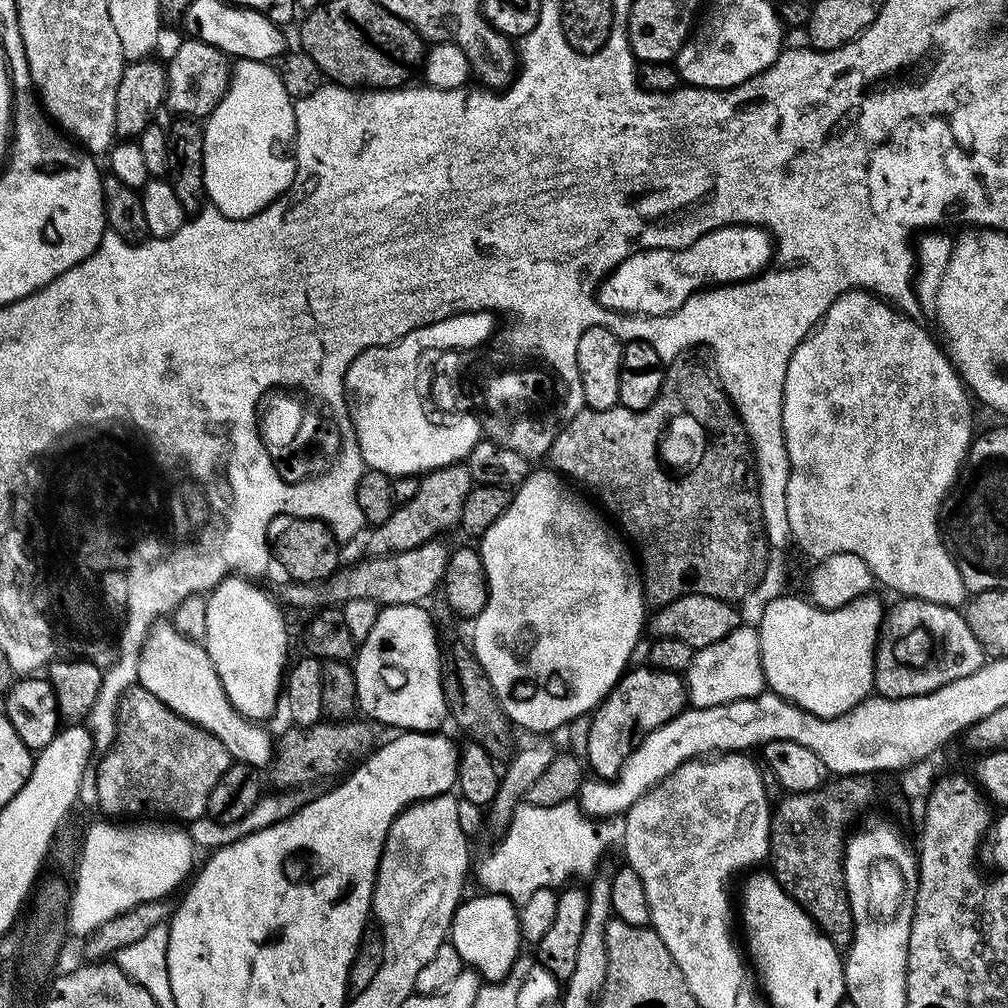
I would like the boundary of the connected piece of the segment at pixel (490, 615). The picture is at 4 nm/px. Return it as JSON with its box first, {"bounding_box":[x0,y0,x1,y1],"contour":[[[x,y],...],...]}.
{"bounding_box":[470,471,646,732],"contour":[[[533,471],[529,474],[524,483],[515,489],[506,514],[502,514],[502,518],[498,518],[498,522],[494,522],[494,526],[490,526],[490,530],[486,530],[486,534],[479,537],[478,551],[488,579],[488,605],[484,607],[482,614],[476,616],[471,625],[473,628],[470,647],[477,662],[482,666],[482,670],[490,678],[490,686],[494,690],[502,710],[517,729],[525,728],[528,732],[552,732],[555,728],[560,728],[563,724],[578,719],[579,716],[587,717],[592,709],[597,708],[604,701],[605,696],[624,675],[630,664],[628,659],[631,658],[632,651],[635,650],[636,643],[640,640],[640,631],[643,628],[645,631],[646,628],[644,581],[629,545],[621,539],[617,529],[599,511],[596,513],[582,497],[575,496],[570,489],[560,485],[561,477],[555,471],[547,471]]]}

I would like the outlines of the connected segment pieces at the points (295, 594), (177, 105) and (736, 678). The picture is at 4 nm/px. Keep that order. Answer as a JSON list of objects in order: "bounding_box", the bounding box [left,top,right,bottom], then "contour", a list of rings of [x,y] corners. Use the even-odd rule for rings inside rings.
[{"bounding_box":[283,538,450,610],"contour":[[[437,538],[414,550],[364,558],[361,564],[356,564],[353,568],[341,567],[330,579],[319,584],[285,583],[283,603],[293,604],[296,608],[312,608],[311,610],[323,604],[342,606],[354,598],[370,598],[370,602],[381,606],[423,605],[424,599],[437,591],[445,574],[450,550],[442,543],[444,542]]]},{"bounding_box":[166,38,230,118],"contour":[[[184,38],[176,53],[166,60],[168,74],[167,111],[180,118],[207,118],[228,93],[230,57],[201,40]]]},{"bounding_box":[686,627,765,708],"contour":[[[755,627],[736,628],[722,642],[699,649],[693,655],[692,664],[686,673],[688,704],[694,708],[718,706],[742,698],[759,696],[765,691],[762,654],[760,653],[760,634]]]}]

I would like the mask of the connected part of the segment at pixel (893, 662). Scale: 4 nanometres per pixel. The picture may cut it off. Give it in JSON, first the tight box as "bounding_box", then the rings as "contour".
{"bounding_box":[875,598,986,700],"contour":[[[911,598],[897,599],[897,604],[887,609],[884,627],[880,629],[880,643],[876,645],[876,683],[875,691],[879,695],[897,700],[921,696],[927,692],[938,690],[958,677],[978,670],[986,662],[982,646],[978,646],[978,638],[970,634],[970,626],[966,626],[963,611],[948,608],[944,604],[935,604],[925,600]]]}

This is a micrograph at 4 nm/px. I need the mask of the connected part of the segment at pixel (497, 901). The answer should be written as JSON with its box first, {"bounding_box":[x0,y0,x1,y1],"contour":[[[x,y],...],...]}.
{"bounding_box":[450,895,522,981],"contour":[[[469,895],[457,906],[452,916],[450,943],[454,950],[458,950],[465,965],[479,972],[485,981],[505,980],[511,974],[514,962],[522,954],[520,914],[517,905],[505,896],[479,895]]]}

